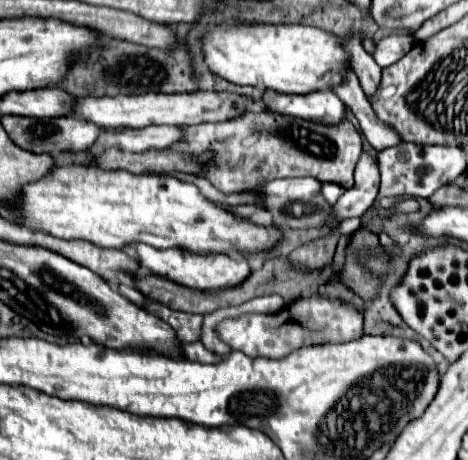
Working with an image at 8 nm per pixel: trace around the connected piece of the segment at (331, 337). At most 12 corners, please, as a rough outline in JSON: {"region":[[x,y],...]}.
{"region":[[314,295],[216,333],[248,357],[360,339],[364,315]]}

